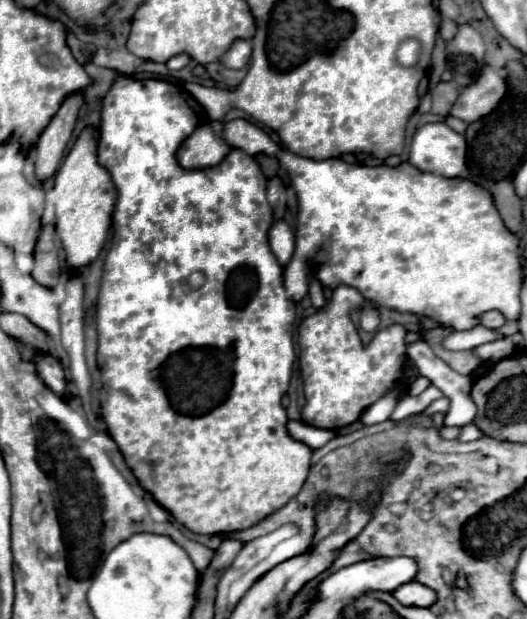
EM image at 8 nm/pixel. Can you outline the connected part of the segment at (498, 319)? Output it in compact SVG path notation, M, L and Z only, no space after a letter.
M490 310L490 312L486 312L486 314L482 314L482 326L486 326L486 328L498 328L498 326L502 326L504 324L504 314L502 312L498 312L498 310Z

